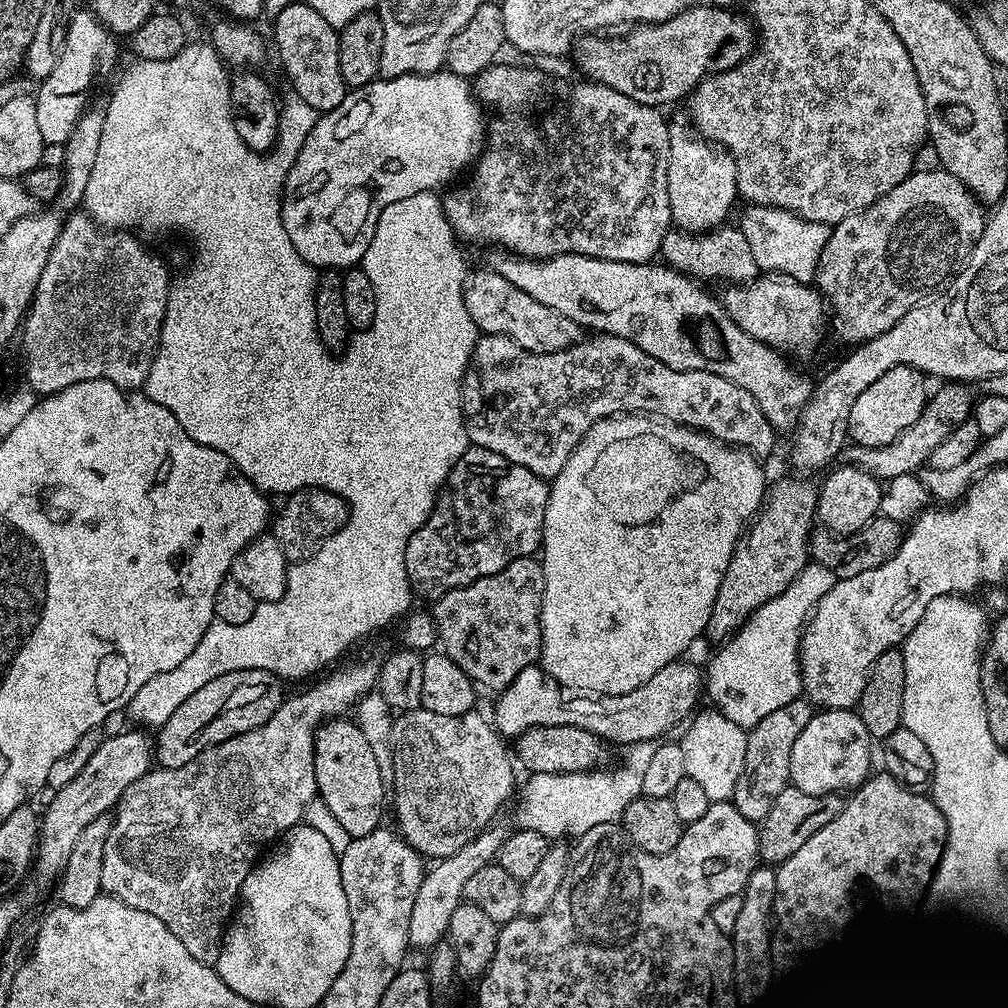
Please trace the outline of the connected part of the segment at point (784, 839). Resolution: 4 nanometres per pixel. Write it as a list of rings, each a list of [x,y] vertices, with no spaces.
[[[785,786],[774,798],[774,802],[763,820],[759,821],[759,859],[765,865],[778,866],[786,858],[790,858],[790,854],[794,854],[794,850],[798,850],[798,846],[802,846],[802,842],[806,842],[806,838],[810,838],[810,834],[814,834],[819,828],[826,826],[826,822],[834,819],[843,810],[845,803],[845,797],[840,794],[819,796]]]

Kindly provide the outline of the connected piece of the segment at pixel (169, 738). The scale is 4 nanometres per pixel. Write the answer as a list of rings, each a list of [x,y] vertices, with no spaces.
[[[247,668],[218,674],[206,686],[194,690],[165,724],[159,725],[154,736],[154,760],[161,768],[186,766],[210,746],[226,742],[238,734],[264,724],[270,714],[286,699],[285,685],[273,672]]]

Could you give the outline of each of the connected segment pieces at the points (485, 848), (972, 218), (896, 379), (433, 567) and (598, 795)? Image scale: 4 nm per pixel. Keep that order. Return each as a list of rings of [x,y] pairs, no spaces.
[[[485,830],[458,850],[454,850],[454,854],[439,857],[435,862],[429,863],[432,865],[429,866],[428,873],[425,871],[421,875],[418,894],[410,910],[408,942],[413,949],[434,946],[445,937],[451,911],[464,895],[466,878],[470,878],[474,870],[489,864],[500,847],[500,841],[499,835],[495,836],[492,830]]]
[[[933,166],[925,172],[913,170],[881,200],[835,224],[826,242],[826,250],[822,250],[815,279],[830,309],[831,331],[833,328],[848,346],[855,346],[890,330],[890,326],[897,324],[906,310],[929,299],[964,267],[985,223],[985,205],[976,199],[975,194],[962,186],[954,174]]]
[[[906,364],[894,366],[878,378],[878,382],[870,382],[862,394],[858,394],[858,402],[854,402],[854,410],[850,410],[848,435],[853,445],[861,448],[886,446],[894,442],[924,413],[924,406],[930,399],[930,388],[927,388],[924,373]]]
[[[469,446],[454,462],[436,505],[406,546],[406,578],[417,597],[435,598],[483,576],[498,574],[514,558],[539,553],[550,484],[494,450]]]
[[[639,742],[631,745],[632,757],[625,768],[617,772],[605,770],[589,770],[583,772],[533,772],[524,784],[524,793],[520,796],[520,805],[516,808],[516,828],[538,830],[546,838],[560,836],[571,830],[575,824],[615,824],[621,819],[626,806],[635,796],[641,795],[640,774],[644,771],[644,763],[649,758],[650,748],[647,743]]]

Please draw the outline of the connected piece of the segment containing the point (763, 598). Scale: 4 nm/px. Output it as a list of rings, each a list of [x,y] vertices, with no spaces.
[[[800,478],[804,480],[780,480],[776,485],[771,485],[770,491],[766,496],[766,503],[763,505],[762,511],[759,513],[758,519],[751,525],[750,531],[743,537],[741,543],[736,545],[736,549],[734,550],[734,554],[730,558],[730,566],[726,570],[726,574],[722,578],[722,586],[718,586],[718,598],[714,602],[714,606],[712,607],[712,613],[710,614],[710,622],[708,623],[706,629],[707,639],[716,640],[715,642],[723,642],[728,639],[729,636],[732,635],[736,629],[740,628],[741,625],[748,620],[748,617],[751,616],[752,612],[758,608],[758,606],[762,606],[766,602],[770,600],[770,598],[774,598],[778,594],[782,592],[786,588],[786,586],[790,586],[790,582],[794,582],[794,578],[798,578],[798,574],[807,564],[810,562],[810,537],[814,531],[814,521],[817,519],[816,515],[816,498],[818,495],[817,485],[814,483],[811,484],[808,481],[808,478]]]

